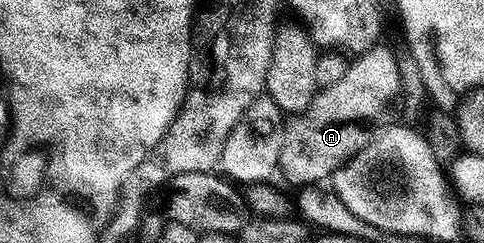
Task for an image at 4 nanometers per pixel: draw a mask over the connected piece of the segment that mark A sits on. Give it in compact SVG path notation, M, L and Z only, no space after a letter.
M382 43L375 44L367 53L355 56L349 62L349 69L344 79L326 88L319 88L311 99L311 103L301 113L293 114L284 127L284 143L280 147L280 163L278 164L281 176L287 177L295 187L317 186L326 177L333 175L344 162L355 157L366 146L368 134L358 125L370 125L378 121L390 109L390 104L399 100L402 88L400 87L400 71L396 71L395 50L385 49Z

